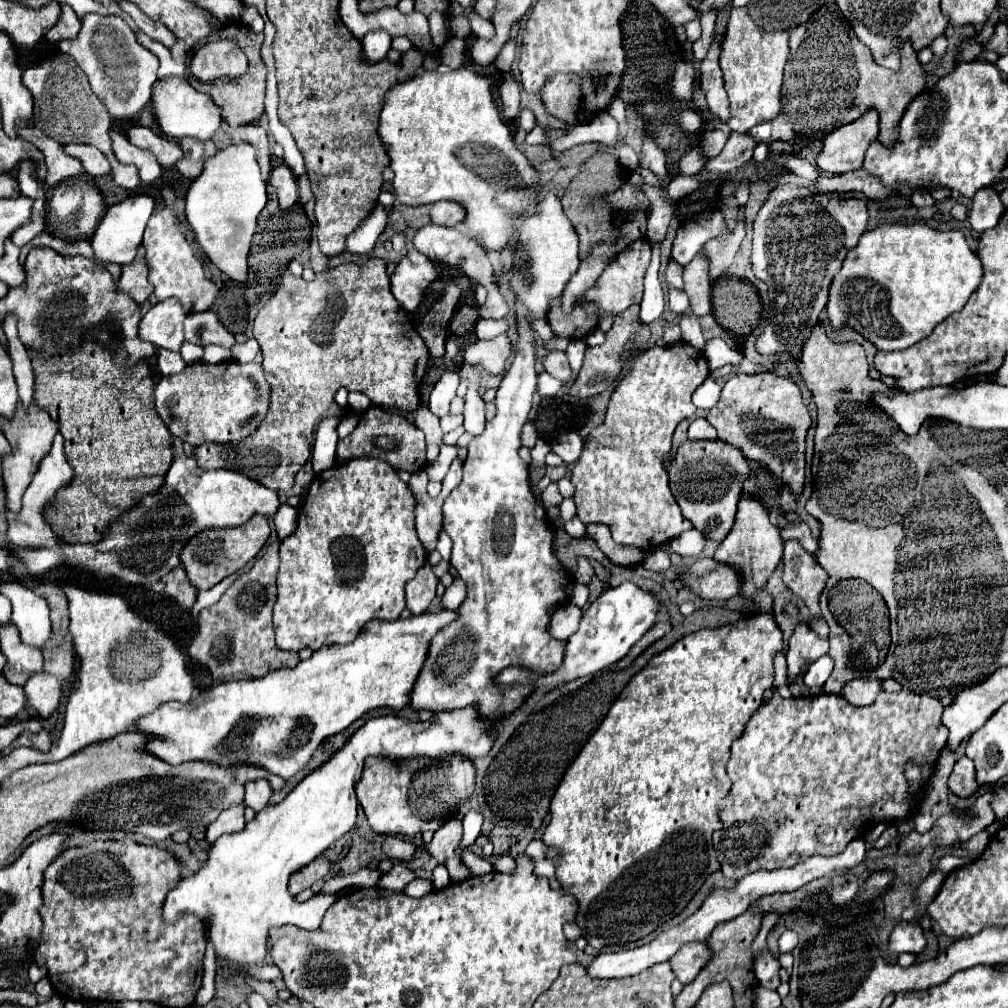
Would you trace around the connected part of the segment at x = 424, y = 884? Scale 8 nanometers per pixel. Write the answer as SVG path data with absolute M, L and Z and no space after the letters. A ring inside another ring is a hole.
M415 878L413 882L409 882L405 886L405 894L415 896L415 898L421 898L421 896L425 896L429 892L433 892L433 882L425 880L425 878Z

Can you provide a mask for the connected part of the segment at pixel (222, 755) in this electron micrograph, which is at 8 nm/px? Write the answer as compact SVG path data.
M445 608L395 622L373 620L351 644L321 646L321 650L313 652L309 660L301 660L295 668L275 670L263 678L221 682L189 704L167 702L139 722L141 732L155 736L155 740L149 742L145 750L169 764L181 764L187 760L207 760L219 766L251 762L287 780L307 766L311 754L327 736L343 732L351 722L363 716L363 712L383 706L393 710L405 708L409 704L415 680L425 666L433 636L455 620L457 612Z

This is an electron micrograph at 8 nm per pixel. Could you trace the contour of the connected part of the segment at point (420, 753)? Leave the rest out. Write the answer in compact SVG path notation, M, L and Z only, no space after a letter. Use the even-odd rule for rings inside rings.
M479 706L433 714L427 722L411 722L397 716L369 718L343 748L307 774L283 802L265 806L241 832L217 838L199 872L181 878L165 896L163 922L175 924L181 914L197 916L205 922L207 942L215 948L221 978L227 984L251 980L253 976L245 966L265 964L269 928L293 924L303 930L317 930L325 910L335 902L335 894L315 894L307 902L297 902L287 892L287 882L291 874L319 858L333 842L355 828L359 806L355 782L363 774L365 760L389 758L397 764L407 764L417 758L439 760L447 754L461 754L475 762L485 758L493 748L501 720L485 718Z

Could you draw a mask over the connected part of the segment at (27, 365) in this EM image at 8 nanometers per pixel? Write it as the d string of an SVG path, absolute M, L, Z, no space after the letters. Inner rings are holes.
M7 316L3 322L3 330L7 336L7 350L13 360L15 380L19 386L19 400L27 408L33 402L33 394L35 394L35 376L33 376L33 368L31 368L31 358L29 358L27 348L17 338L17 318Z

